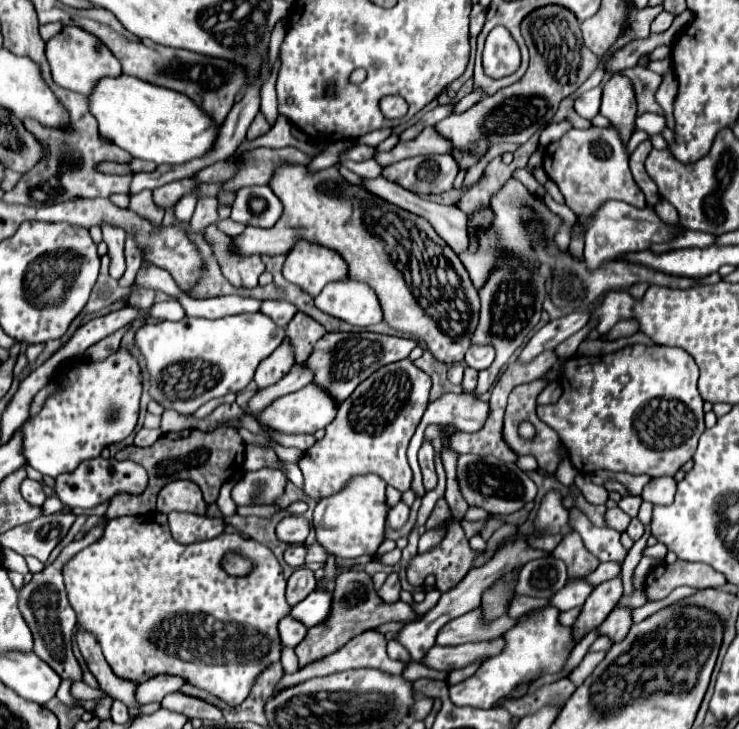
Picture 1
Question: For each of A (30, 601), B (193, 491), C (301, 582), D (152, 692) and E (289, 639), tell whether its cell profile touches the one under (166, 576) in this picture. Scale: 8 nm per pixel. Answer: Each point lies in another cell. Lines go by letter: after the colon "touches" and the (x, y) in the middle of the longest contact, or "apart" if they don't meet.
A: touches (63, 574)
B: touches (161, 512)
C: touches (285, 596)
D: touches (164, 673)
E: touches (278, 630)

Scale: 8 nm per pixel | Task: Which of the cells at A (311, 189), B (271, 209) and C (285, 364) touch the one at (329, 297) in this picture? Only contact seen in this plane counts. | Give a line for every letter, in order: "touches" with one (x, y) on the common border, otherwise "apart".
A: touches (372, 290)
B: apart
C: apart

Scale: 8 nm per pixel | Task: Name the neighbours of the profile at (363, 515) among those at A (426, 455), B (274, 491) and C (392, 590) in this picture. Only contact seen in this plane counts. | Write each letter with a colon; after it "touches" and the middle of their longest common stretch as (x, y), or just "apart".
A: apart
B: apart
C: apart

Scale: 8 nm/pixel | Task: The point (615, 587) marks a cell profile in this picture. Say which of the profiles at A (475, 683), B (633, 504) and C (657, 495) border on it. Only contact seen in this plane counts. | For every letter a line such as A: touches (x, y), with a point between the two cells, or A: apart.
A: touches (572, 635)
B: apart
C: apart

